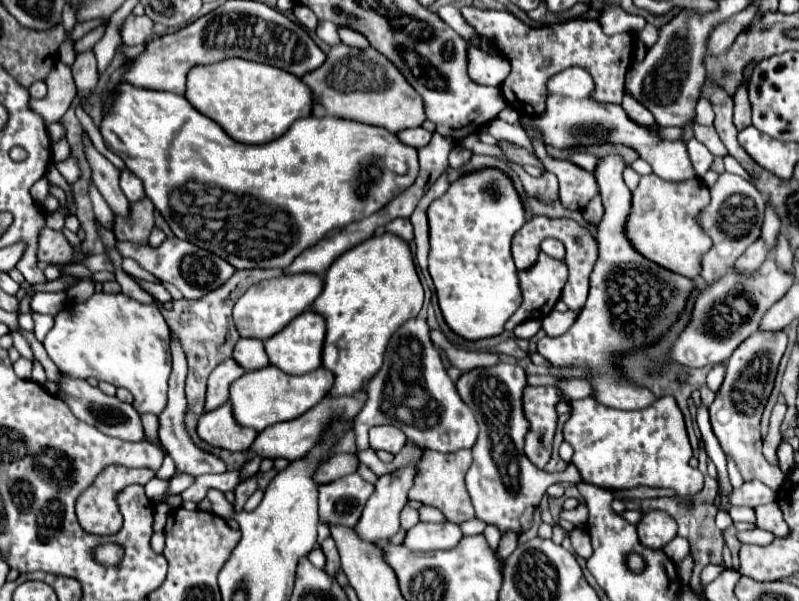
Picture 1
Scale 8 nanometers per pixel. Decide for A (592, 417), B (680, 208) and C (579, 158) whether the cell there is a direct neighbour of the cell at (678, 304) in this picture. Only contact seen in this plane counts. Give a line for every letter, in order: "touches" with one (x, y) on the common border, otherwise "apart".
A: touches (620, 408)
B: touches (639, 251)
C: touches (595, 165)

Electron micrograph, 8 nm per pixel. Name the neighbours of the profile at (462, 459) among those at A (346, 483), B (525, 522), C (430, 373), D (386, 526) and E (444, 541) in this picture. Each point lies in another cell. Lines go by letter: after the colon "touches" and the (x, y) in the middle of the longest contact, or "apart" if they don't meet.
A: apart
B: touches (466, 486)
C: touches (446, 452)
D: touches (413, 480)
E: touches (453, 522)

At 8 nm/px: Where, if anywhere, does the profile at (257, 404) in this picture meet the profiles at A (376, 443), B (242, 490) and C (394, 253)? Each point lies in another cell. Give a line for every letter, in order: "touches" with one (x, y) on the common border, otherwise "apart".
A: apart
B: apart
C: touches (333, 374)

